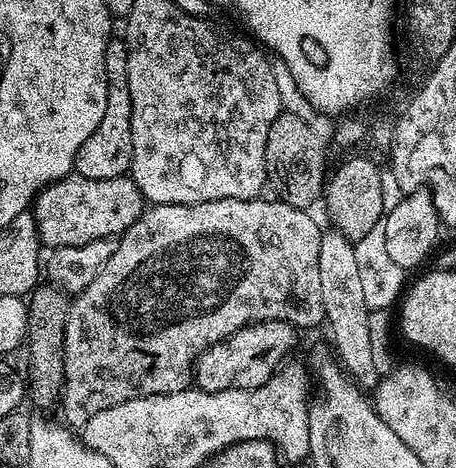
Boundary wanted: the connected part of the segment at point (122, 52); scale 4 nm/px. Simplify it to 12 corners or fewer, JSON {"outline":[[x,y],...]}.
{"outline":[[106,45],[106,110],[82,141],[75,174],[132,170],[128,45]]}

